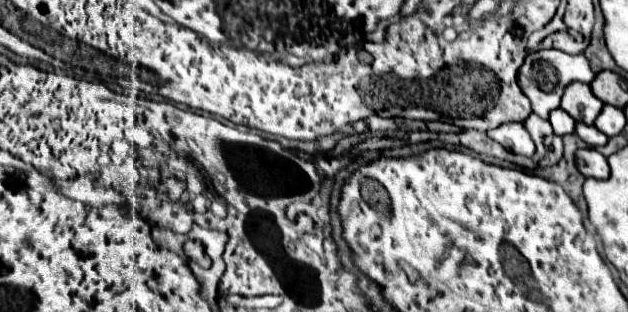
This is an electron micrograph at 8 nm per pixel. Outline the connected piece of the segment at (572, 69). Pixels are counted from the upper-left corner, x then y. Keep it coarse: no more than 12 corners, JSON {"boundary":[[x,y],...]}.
{"boundary":[[558,49],[530,53],[520,89],[592,83],[588,59]]}

